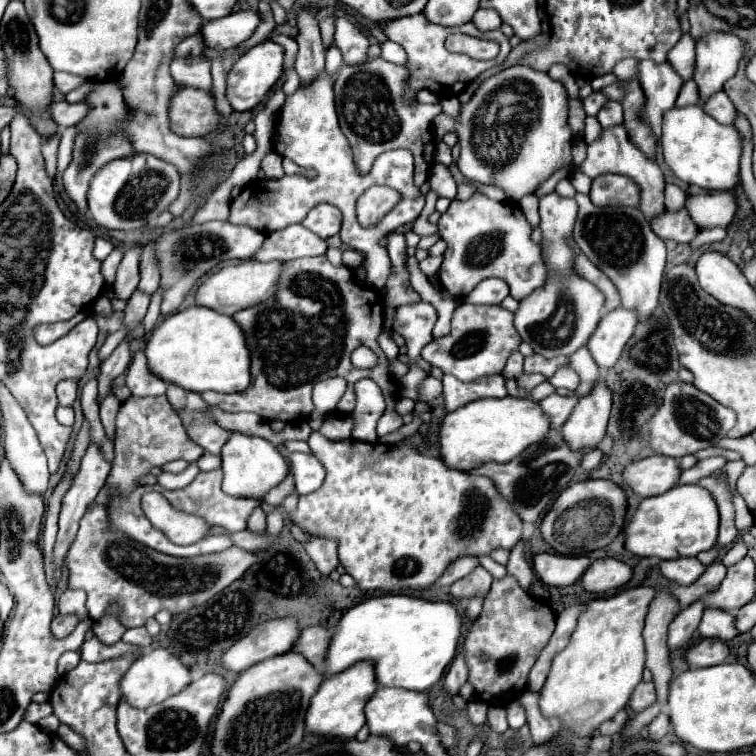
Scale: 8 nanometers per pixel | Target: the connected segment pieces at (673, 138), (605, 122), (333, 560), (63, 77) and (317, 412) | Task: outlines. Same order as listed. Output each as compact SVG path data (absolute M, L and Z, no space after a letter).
M700 105L672 107L670 111L666 111L660 143L666 165L680 181L688 185L698 185L708 191L724 191L736 187L742 153L740 133L734 125L720 125L714 117L704 113Z
M608 101L600 111L598 111L598 121L602 127L612 127L622 123L622 105L618 101Z
M312 537L304 545L304 549L314 559L318 571L322 571L324 575L330 575L330 571L336 569L336 565L338 565L338 547L336 547L336 541Z
M54 73L54 85L66 95L68 91L84 85L88 79L82 79L82 77L76 77L76 75L68 75L68 73Z
M330 377L314 385L314 413L310 415L308 425L318 429L326 415L330 415L346 391L346 381L342 377Z

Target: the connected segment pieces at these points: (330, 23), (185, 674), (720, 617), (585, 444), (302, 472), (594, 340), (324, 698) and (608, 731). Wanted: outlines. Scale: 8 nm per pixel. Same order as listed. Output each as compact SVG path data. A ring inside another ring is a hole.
M330 15L328 19L324 19L322 23L320 23L320 31L322 31L322 43L324 43L324 47L328 49L334 41L332 41L332 35L334 35L334 15Z
M154 649L132 663L132 667L128 669L120 687L122 687L122 697L126 697L130 701L130 705L150 707L150 705L166 701L172 695L178 695L178 691L186 689L190 685L190 681L192 681L192 677L190 677L190 669L186 665L182 665L170 651Z
M706 609L698 631L702 637L720 641L730 641L738 635L738 629L734 625L734 615L724 609Z
M604 381L596 383L592 393L582 397L574 415L562 425L562 437L570 443L572 451L596 449L606 435L606 425L612 409L612 395Z
M292 453L288 459L290 459L290 469L294 475L294 483L296 483L298 493L312 493L322 485L326 471L314 455Z
M618 307L600 319L594 335L586 343L600 369L610 369L614 363L618 363L630 335L634 333L636 323L636 311L624 307Z
M356 663L350 667L350 671L342 671L342 675L334 675L334 679L324 679L318 693L310 701L306 713L306 729L310 733L324 733L346 739L356 737L356 733L366 723L364 705L370 701L376 689L378 681L374 679L374 663Z
M622 709L620 713L616 713L616 717L614 717L614 719L610 719L610 721L606 721L606 723L602 723L602 727L600 727L600 735L608 735L608 737L612 737L612 735L620 733L620 731L622 731L622 727L626 725L626 721L628 721L628 715L626 715L626 711Z

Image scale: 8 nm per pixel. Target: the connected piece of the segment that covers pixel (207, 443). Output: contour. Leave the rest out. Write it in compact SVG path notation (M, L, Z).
M168 383L166 397L172 403L172 407L180 413L182 425L186 427L190 439L204 447L204 451L220 455L222 445L226 443L230 433L218 427L218 423L214 423L212 415L208 413L208 405L200 397L200 393L182 391L182 387L174 387L174 383Z

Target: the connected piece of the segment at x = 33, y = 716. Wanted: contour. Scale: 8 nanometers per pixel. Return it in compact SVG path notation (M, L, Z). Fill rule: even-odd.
M31 702L30 707L26 709L24 719L26 719L26 721L32 721L32 723L36 724L40 719L50 716L51 714L53 714L53 709L49 702Z

